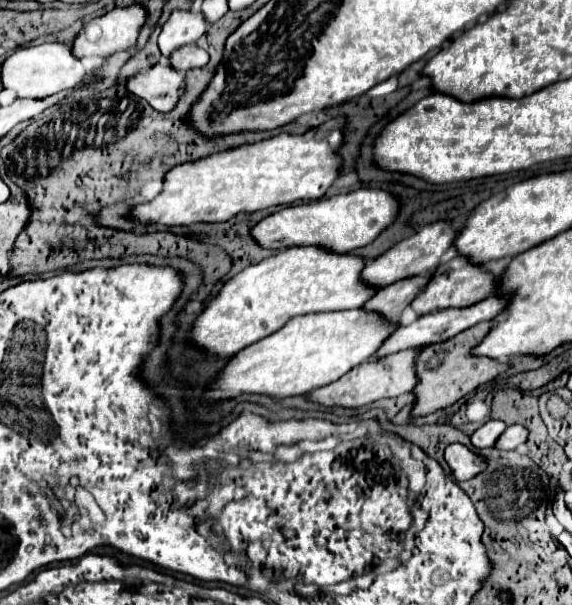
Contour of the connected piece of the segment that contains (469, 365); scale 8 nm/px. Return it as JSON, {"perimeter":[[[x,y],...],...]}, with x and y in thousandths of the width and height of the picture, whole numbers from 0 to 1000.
{"perimeter":[[[848,531],[848,534],[827,537],[813,550],[802,550],[802,554],[795,554],[795,557],[774,564],[774,567],[747,570],[740,577],[736,590],[729,593],[733,633],[722,643],[726,653],[729,653],[722,686],[747,686],[747,683],[757,683],[764,676],[785,673],[795,663],[802,663],[806,656],[827,650],[837,636],[848,636],[848,633],[862,630],[869,620],[883,617],[893,607],[886,597],[848,593],[848,590],[837,590],[837,587],[823,583],[823,577],[830,570],[837,570],[844,564],[844,557],[858,547],[858,537],[865,537],[865,531]]]}

